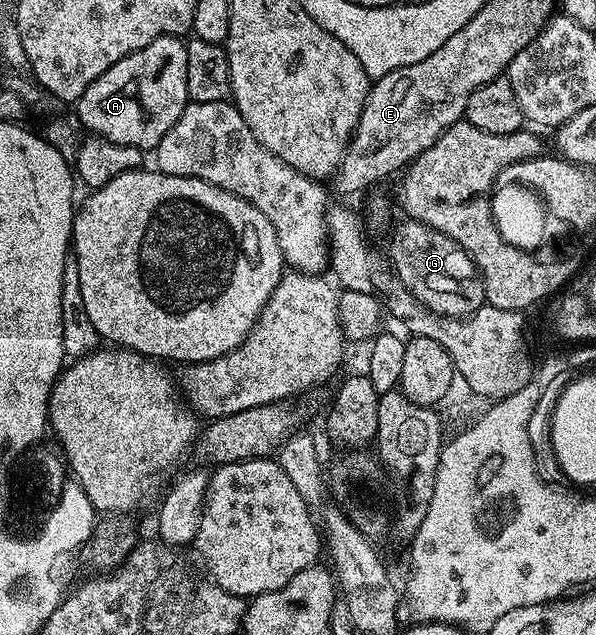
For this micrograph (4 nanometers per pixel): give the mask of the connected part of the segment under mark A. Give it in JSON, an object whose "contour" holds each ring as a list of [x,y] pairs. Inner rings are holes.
{"contour":[[[181,36],[157,37],[152,39],[152,43],[148,43],[148,47],[129,53],[127,57],[108,67],[108,71],[104,71],[104,75],[100,75],[100,79],[96,79],[76,102],[76,117],[85,128],[86,125],[90,128],[87,130],[93,136],[103,137],[117,145],[154,151],[157,150],[160,139],[164,139],[164,135],[172,131],[176,119],[180,119],[189,101],[186,41]]]}

